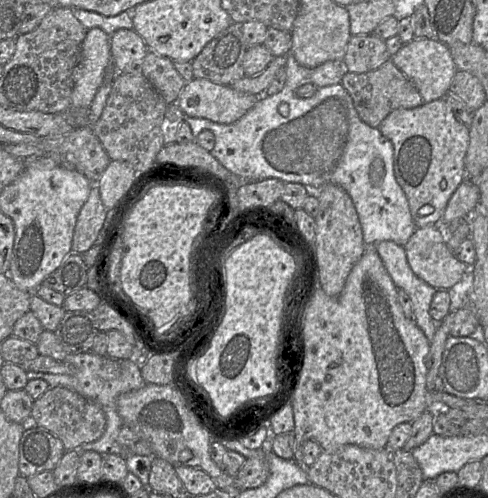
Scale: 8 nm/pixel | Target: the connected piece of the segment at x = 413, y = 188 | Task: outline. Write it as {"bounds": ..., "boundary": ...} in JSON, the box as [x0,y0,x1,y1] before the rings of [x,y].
{"bounds":[378,98,470,227],"boundary":[[[444,98],[423,103],[412,109],[395,109],[388,114],[378,128],[394,146],[394,175],[407,197],[416,227],[439,224],[448,201],[458,186],[466,179],[465,157],[469,146],[470,128],[455,118]]]}

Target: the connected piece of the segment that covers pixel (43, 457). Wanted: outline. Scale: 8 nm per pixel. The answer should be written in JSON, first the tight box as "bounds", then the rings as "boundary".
{"bounds":[19,427,65,478],"boundary":[[[35,427],[23,432],[19,444],[19,474],[30,478],[43,471],[53,471],[65,454],[62,442],[42,427]]]}

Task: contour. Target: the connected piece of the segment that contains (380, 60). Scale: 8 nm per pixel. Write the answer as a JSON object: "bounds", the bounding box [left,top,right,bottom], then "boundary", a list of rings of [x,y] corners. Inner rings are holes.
{"bounds":[343,34,391,73],"boundary":[[[374,34],[353,35],[347,44],[343,64],[346,71],[365,73],[378,69],[391,58],[386,40]]]}

